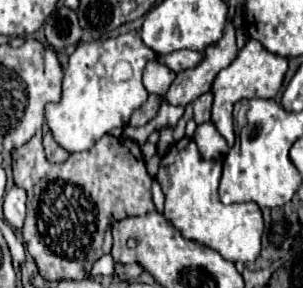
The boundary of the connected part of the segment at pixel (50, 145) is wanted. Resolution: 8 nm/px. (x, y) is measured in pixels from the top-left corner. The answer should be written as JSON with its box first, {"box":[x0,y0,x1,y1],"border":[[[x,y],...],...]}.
{"box":[44,133,70,163],"border":[[[46,133],[46,135],[44,135],[44,150],[50,163],[64,163],[64,161],[68,159],[68,155],[70,155],[66,149],[62,149],[62,147],[54,141],[52,133]]]}

